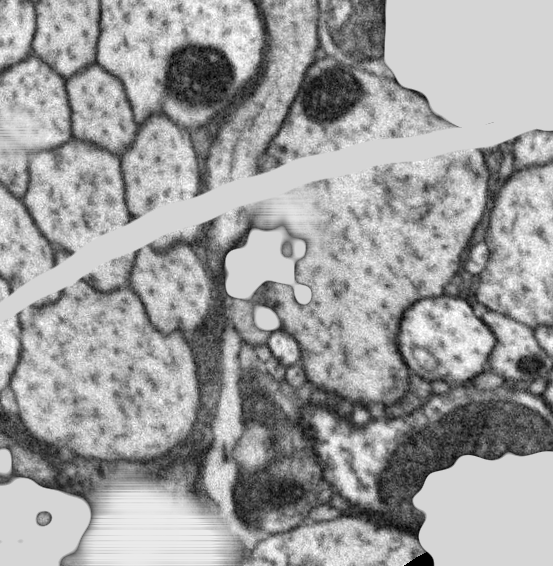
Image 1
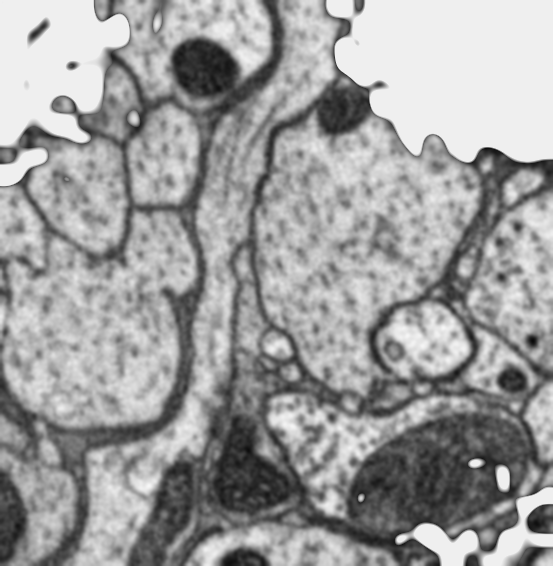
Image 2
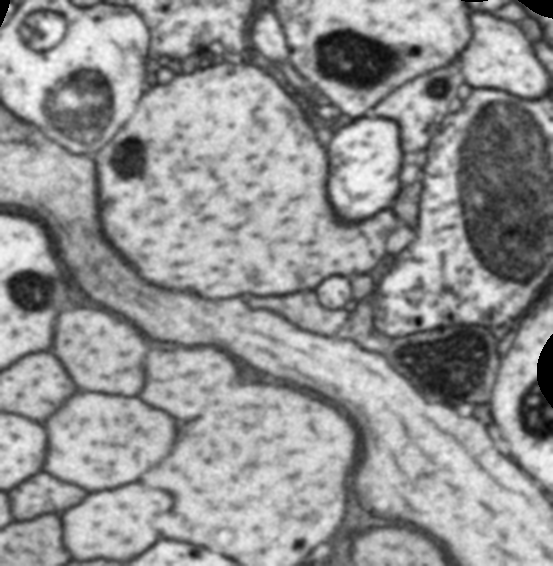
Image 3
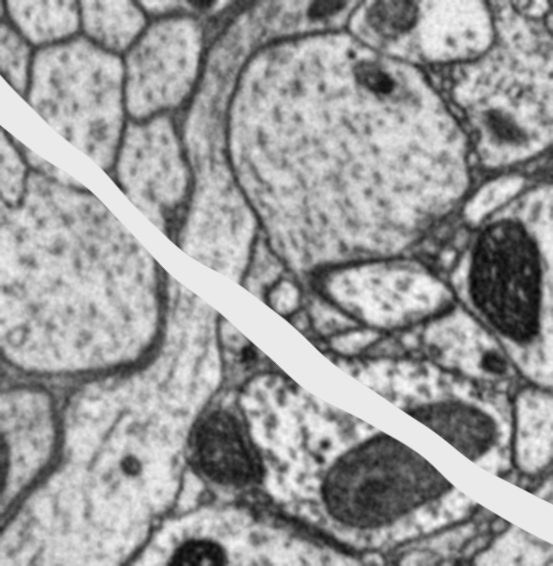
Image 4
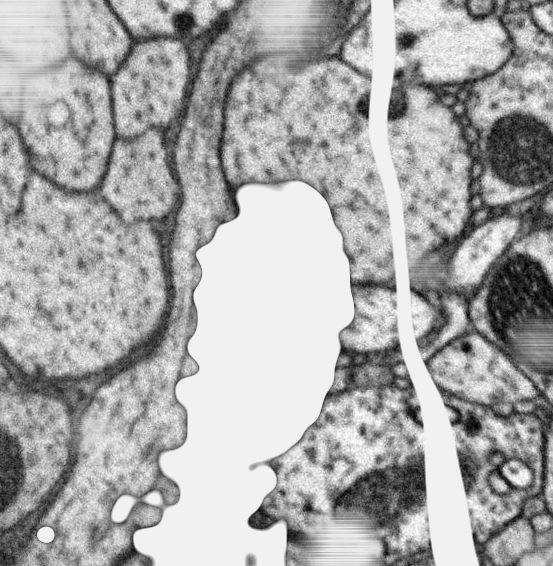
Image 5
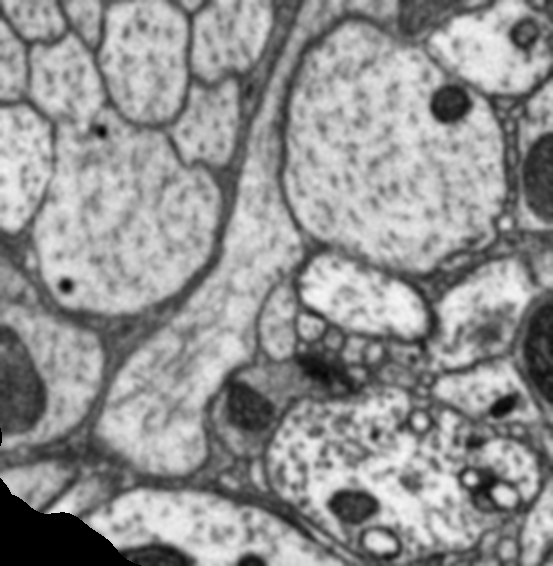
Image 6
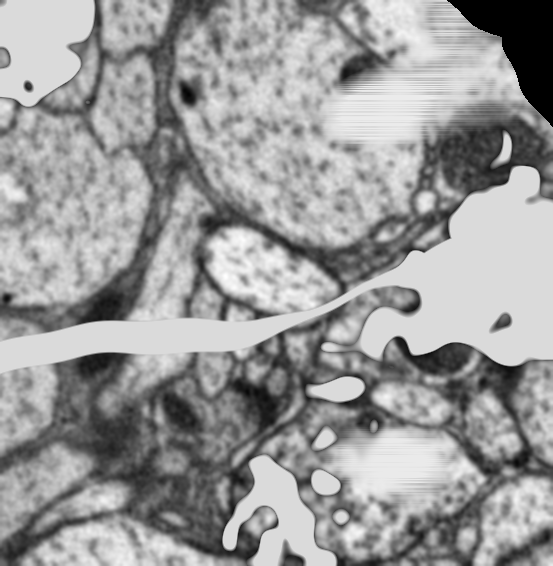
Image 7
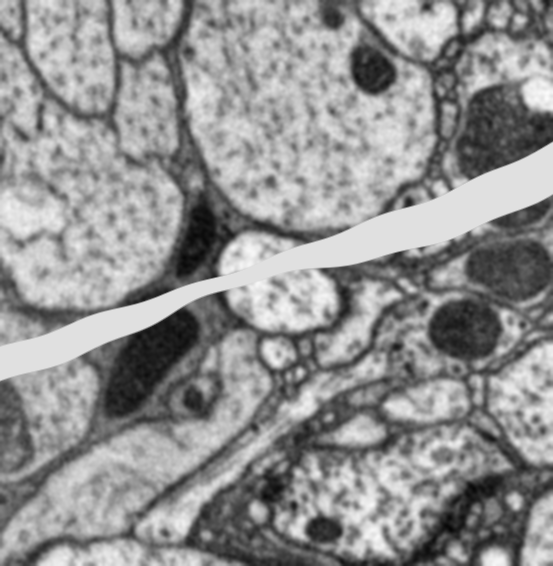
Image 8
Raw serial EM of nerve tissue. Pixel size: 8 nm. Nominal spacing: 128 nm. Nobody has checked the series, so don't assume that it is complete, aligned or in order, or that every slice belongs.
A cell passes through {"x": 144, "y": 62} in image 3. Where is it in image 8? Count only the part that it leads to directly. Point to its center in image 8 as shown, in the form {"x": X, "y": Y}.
{"x": 419, "y": 20}

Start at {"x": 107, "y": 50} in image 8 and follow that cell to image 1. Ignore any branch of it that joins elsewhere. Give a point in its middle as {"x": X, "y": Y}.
{"x": 77, "y": 193}

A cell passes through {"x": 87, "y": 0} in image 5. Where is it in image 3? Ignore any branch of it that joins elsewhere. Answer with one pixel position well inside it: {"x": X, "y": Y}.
{"x": 34, "y": 386}

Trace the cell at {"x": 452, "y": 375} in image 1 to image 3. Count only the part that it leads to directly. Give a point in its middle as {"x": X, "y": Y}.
{"x": 367, "y": 155}

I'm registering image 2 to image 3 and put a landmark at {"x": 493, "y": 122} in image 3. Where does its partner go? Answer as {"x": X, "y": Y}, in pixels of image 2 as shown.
{"x": 493, "y": 444}

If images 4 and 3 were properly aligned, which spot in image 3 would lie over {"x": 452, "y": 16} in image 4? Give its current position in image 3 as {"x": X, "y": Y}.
{"x": 98, "y": 44}

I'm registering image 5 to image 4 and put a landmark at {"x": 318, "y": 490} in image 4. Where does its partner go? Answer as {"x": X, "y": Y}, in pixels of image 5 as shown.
{"x": 328, "y": 505}

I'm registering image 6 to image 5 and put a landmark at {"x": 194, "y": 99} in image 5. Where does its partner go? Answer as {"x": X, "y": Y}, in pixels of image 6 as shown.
{"x": 271, "y": 75}

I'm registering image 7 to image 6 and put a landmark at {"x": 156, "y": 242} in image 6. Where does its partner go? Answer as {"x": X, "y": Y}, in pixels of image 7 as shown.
{"x": 85, "y": 251}

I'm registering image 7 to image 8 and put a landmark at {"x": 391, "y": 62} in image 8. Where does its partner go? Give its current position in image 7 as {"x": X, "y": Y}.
{"x": 377, "y": 63}

